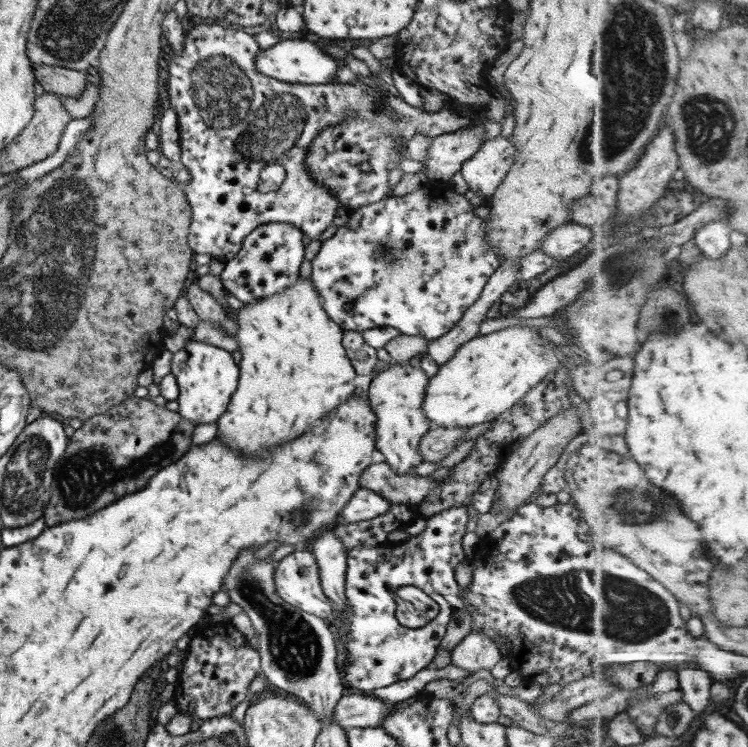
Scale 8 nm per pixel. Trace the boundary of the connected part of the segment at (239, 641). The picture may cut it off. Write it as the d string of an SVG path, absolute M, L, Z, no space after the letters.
M229 621L194 630L185 651L186 657L178 668L178 677L170 698L177 714L203 721L230 715L235 705L243 702L251 680L261 673L258 649L251 647L249 641Z

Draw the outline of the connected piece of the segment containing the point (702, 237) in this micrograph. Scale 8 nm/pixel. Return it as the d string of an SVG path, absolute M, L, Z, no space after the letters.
M715 219L713 222L702 226L694 236L694 242L700 248L705 257L724 257L724 254L732 247L731 226L728 219Z

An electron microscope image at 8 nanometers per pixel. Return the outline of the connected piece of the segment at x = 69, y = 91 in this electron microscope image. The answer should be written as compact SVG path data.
M33 66L34 80L44 92L52 92L63 97L80 97L91 74L69 70L59 66Z

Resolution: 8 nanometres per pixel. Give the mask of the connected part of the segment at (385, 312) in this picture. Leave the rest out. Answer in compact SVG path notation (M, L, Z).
M437 184L434 188L423 188L419 186L409 194L403 196L385 197L380 201L357 207L348 211L347 221L339 227L332 228L325 236L321 238L319 250L309 261L311 265L311 284L315 292L319 294L321 308L325 314L336 322L342 331L353 331L361 333L371 328L395 328L399 333L409 336L419 336L420 338L433 341L446 334L451 328L456 326L456 322L465 314L465 310L477 301L479 294L483 290L485 282L499 266L498 254L488 249L486 245L486 222L472 213L472 205L458 193L453 191L449 185L440 186Z

